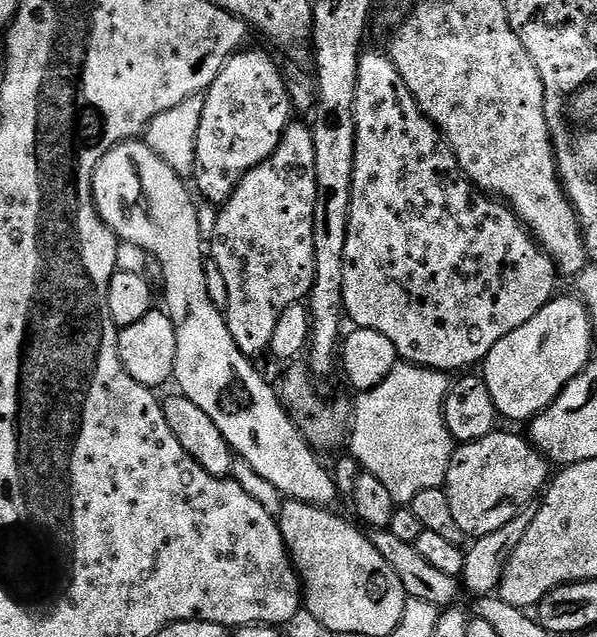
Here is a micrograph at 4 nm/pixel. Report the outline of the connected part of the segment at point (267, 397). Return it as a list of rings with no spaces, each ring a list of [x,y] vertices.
[[[146,141],[119,143],[97,165],[93,181],[93,197],[99,216],[109,225],[109,229],[123,243],[132,243],[147,252],[163,266],[163,291],[167,294],[165,310],[169,321],[173,321],[173,329],[177,329],[177,361],[175,362],[175,378],[173,380],[178,394],[189,397],[193,405],[197,405],[209,418],[213,425],[221,429],[221,437],[231,447],[238,458],[244,459],[253,467],[253,472],[265,477],[287,501],[308,503],[324,509],[334,508],[335,502],[341,499],[335,476],[319,464],[320,456],[307,438],[299,432],[297,425],[291,420],[280,392],[271,388],[271,383],[254,367],[252,360],[241,349],[237,349],[237,341],[233,341],[233,333],[229,333],[226,314],[215,306],[209,297],[209,285],[205,285],[205,244],[198,235],[198,206],[191,200],[187,192],[184,176],[177,174],[153,149],[149,149]]]

